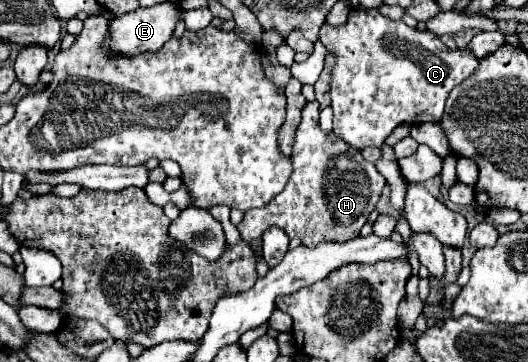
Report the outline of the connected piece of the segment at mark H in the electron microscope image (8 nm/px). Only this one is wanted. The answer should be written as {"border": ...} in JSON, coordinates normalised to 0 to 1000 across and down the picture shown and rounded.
{"border":[[[583,282],[572,304],[572,337],[561,359],[549,436],[557,448],[557,475],[538,530],[511,564],[462,591],[462,608],[451,619],[458,663],[470,674],[492,663],[511,624],[530,624],[549,657],[568,657],[576,680],[598,680],[617,657],[640,669],[674,657],[682,630],[697,613],[701,586],[712,575],[731,497],[674,409],[663,409],[652,387],[606,359],[602,282]]]}

